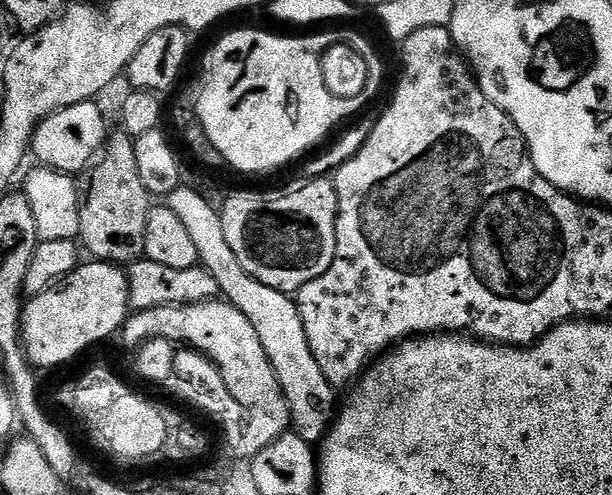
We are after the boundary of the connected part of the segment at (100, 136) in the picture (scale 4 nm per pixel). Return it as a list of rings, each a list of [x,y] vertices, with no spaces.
[[[86,100],[54,112],[37,125],[30,151],[39,159],[38,163],[42,167],[76,174],[83,167],[86,169],[102,153],[109,139],[109,131],[107,132],[107,120],[97,105],[95,100]]]

